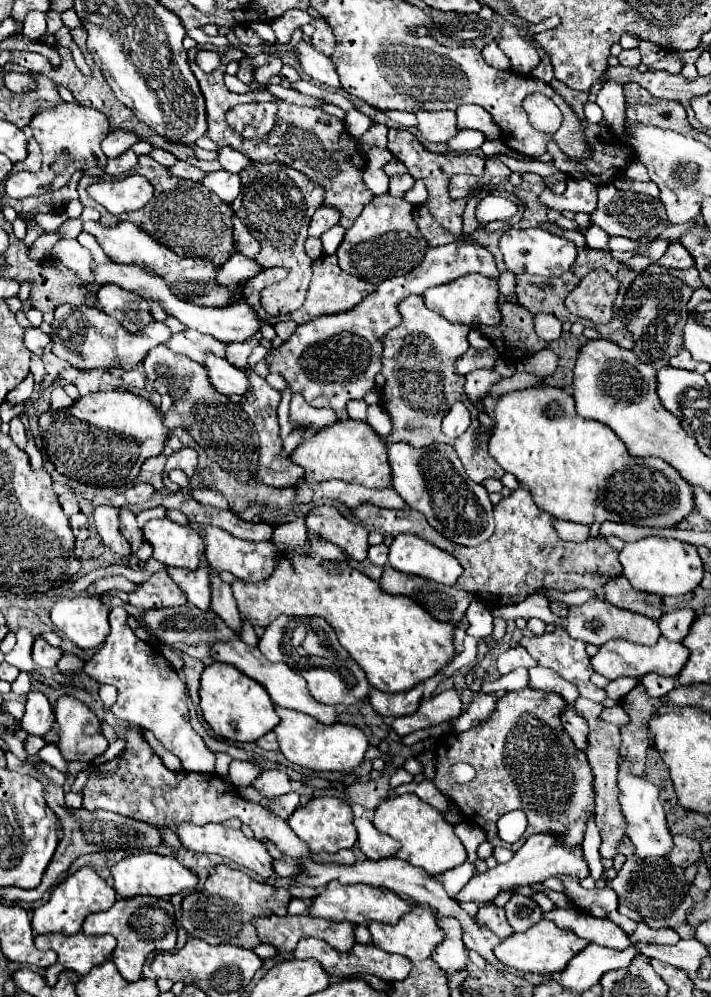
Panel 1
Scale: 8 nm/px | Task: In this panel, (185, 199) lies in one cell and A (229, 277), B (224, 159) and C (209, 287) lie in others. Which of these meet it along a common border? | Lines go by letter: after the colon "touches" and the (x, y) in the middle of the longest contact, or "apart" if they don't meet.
A: touches (228, 259)
B: apart
C: touches (158, 241)

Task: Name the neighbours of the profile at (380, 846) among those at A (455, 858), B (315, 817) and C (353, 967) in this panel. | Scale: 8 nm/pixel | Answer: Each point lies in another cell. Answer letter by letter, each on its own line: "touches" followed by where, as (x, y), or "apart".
A: touches (387, 835)
B: touches (356, 831)
C: apart

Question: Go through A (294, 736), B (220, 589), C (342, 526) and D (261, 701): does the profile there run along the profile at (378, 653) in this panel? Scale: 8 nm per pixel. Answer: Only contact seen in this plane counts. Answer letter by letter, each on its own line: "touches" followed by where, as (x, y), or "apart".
A: apart
B: touches (235, 601)
C: touches (331, 542)
D: apart

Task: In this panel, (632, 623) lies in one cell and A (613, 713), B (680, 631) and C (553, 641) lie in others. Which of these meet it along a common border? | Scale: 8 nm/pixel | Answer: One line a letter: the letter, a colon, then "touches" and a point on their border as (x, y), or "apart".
A: apart
B: touches (659, 628)
C: touches (573, 637)

